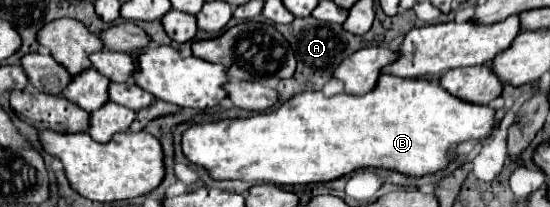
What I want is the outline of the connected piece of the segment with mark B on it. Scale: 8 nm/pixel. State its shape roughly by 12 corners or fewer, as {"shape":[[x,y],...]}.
{"shape":[[382,74],[192,124],[212,180],[422,176],[492,134],[490,106]]}

